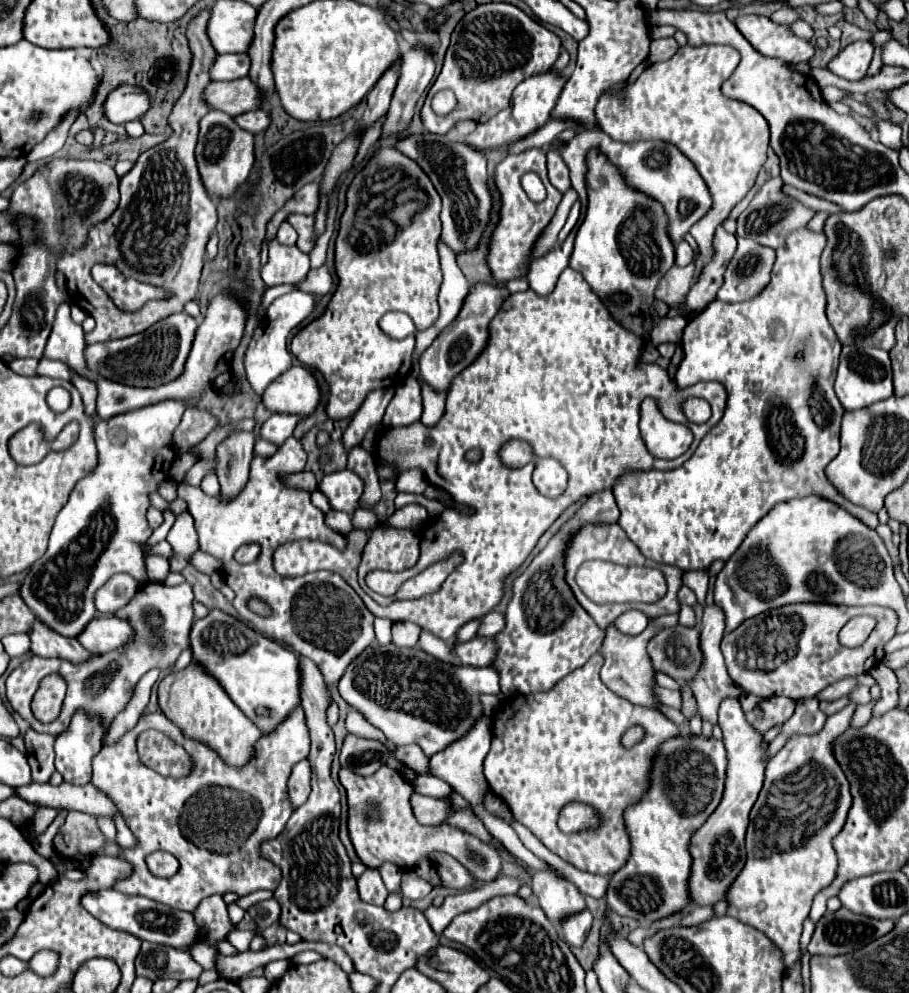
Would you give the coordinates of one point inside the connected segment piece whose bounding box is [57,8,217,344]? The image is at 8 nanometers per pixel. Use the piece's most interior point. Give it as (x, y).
(158, 233)

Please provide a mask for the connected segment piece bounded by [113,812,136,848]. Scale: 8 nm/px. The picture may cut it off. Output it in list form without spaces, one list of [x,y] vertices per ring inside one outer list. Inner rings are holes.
[[[120,812],[116,813],[113,817],[113,821],[117,829],[117,844],[124,848],[133,847],[136,840],[131,830],[128,828],[126,823],[124,823],[125,821],[122,814]]]

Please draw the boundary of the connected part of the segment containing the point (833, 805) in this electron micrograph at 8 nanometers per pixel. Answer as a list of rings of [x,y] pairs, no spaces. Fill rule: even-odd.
[[[851,702],[841,712],[829,716],[825,728],[819,734],[789,736],[785,746],[767,762],[765,784],[749,816],[747,864],[741,876],[737,876],[737,880],[733,882],[733,888],[729,890],[727,896],[729,900],[727,914],[765,932],[781,948],[785,968],[791,968],[801,960],[799,938],[803,930],[803,920],[809,916],[811,910],[811,900],[821,888],[833,882],[837,872],[837,856],[831,846],[831,840],[843,828],[853,796],[849,792],[849,780],[845,778],[833,754],[833,744],[849,728],[849,720],[855,706],[857,704]]]

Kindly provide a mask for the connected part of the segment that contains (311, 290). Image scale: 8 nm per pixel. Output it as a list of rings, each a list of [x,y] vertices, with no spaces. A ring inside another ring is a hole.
[[[321,266],[317,270],[309,270],[307,278],[301,280],[299,284],[295,284],[295,286],[297,286],[297,290],[319,298],[319,296],[331,292],[331,288],[333,288],[333,276],[329,274],[327,266]]]

